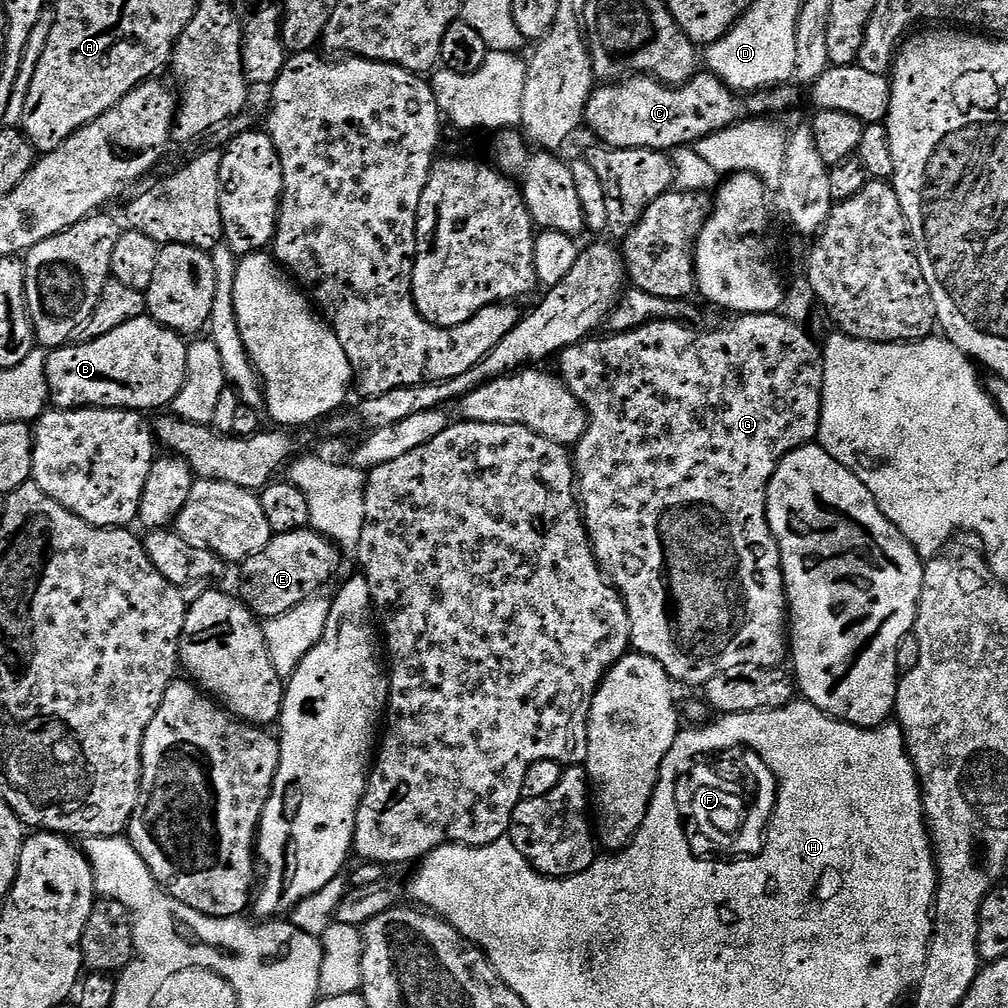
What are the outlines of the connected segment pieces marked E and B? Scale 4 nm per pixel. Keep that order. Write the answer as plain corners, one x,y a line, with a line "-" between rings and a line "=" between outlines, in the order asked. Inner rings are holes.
311,527
290,534
275,534
266,550
239,565
239,599
244,601
253,616
273,620
275,616
286,614
313,599
323,584
330,583
332,575
340,568
340,556
341,549
=
145,314
118,326
118,330
110,330
110,334
93,336
85,339
85,344
73,342
63,348
58,348
48,352
48,361
46,362
46,382
48,383
48,394
53,405
57,404
60,408
133,408
136,412
148,412
151,408
167,409
172,403
172,399
182,390
184,379
186,378
186,364
188,358
188,344
185,337
179,332
170,330
162,326
157,320

